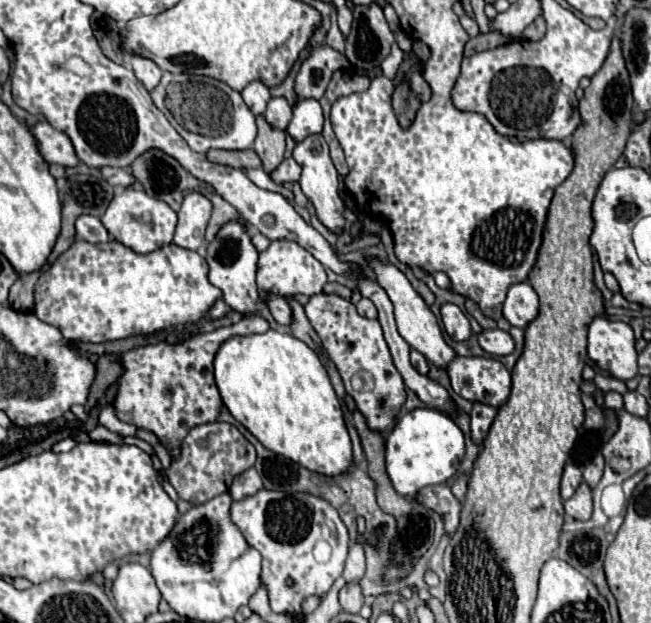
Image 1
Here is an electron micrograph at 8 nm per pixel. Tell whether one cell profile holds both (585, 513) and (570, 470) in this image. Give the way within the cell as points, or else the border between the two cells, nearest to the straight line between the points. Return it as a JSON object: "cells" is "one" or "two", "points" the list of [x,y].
{"cells":"two","points":[[563,501],[569,500],[574,495],[574,492],[576,492],[576,490],[578,489],[578,486],[580,486],[580,484],[583,481]]}

